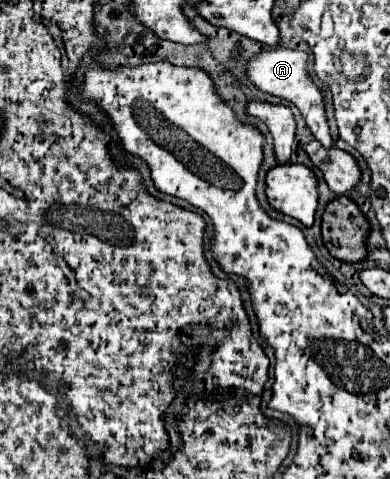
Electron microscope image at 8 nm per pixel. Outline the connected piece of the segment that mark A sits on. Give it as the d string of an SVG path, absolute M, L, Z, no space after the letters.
M272 48L268 52L260 52L256 58L252 58L248 62L248 78L262 90L268 94L274 94L278 98L284 98L288 102L292 102L304 116L306 126L312 130L314 138L326 146L332 148L334 140L330 136L330 128L328 128L328 118L326 118L326 108L324 108L324 96L318 90L318 86L312 82L310 74L308 74L308 54L302 50L286 50L286 48Z

